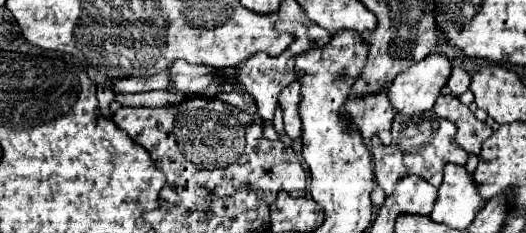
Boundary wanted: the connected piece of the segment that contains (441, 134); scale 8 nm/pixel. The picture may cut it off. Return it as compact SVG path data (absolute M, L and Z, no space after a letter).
M429 110L423 116L413 116L413 118L405 118L397 114L393 120L393 128L391 128L393 142L389 146L383 146L379 144L377 136L371 140L371 156L373 156L373 170L375 170L377 184L389 196L393 194L393 186L397 180L409 174L415 174L419 178L425 178L435 188L439 188L445 164L453 162L453 164L465 166L467 162L465 150L457 148L455 144L455 132L457 132L457 126L449 120L439 118L433 110Z

